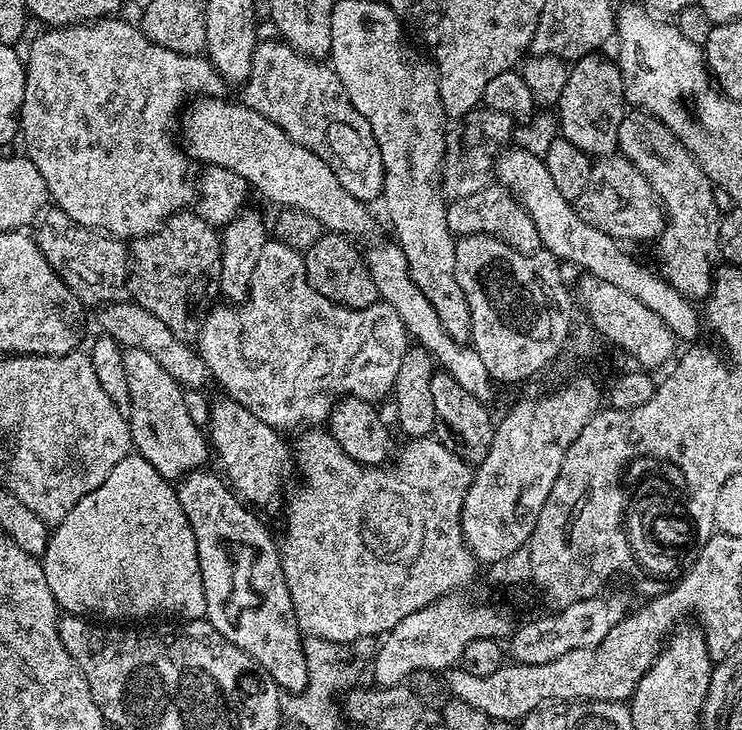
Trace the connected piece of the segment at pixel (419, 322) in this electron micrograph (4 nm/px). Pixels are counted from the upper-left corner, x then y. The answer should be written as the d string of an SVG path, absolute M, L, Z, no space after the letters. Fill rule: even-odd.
M395 242L389 244L376 244L372 249L366 252L366 265L370 278L374 280L374 286L378 286L378 294L383 303L394 306L398 310L398 316L406 326L409 337L419 347L426 349L432 355L433 361L443 371L453 376L458 385L468 390L474 398L483 402L490 401L492 396L492 387L494 381L490 370L486 370L486 365L482 363L482 358L467 343L450 338L446 330L442 330L442 322L438 322L438 314L434 314L434 306L422 290L410 278L410 270L406 262L406 254Z

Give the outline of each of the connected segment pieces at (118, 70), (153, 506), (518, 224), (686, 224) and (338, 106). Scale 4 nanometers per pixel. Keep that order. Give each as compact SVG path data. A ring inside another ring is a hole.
M105 18L87 24L52 26L44 30L48 32L42 33L29 46L24 65L24 97L18 117L18 132L22 140L24 136L25 149L23 148L23 151L28 159L34 162L34 166L38 166L38 174L42 174L48 187L48 195L54 201L55 207L67 214L74 222L87 228L95 228L97 232L105 233L113 238L143 238L151 236L161 224L171 221L175 212L185 211L198 196L198 188L193 177L192 180L188 177L189 157L179 143L171 144L168 141L168 131L171 130L172 123L175 120L177 123L178 113L189 98L195 96L223 97L226 85L214 70L214 66L203 55L179 56L174 54L147 40L135 23L127 24L126 21L120 19Z
M130 454L122 458L122 462L118 462L118 466L110 470L110 474L106 474L106 482L102 482L98 490L86 494L86 498L82 498L82 502L78 502L78 506L74 506L74 510L70 510L70 514L66 514L66 518L62 518L62 522L51 529L42 563L46 582L50 586L50 594L54 594L57 605L72 616L99 618L104 622L144 622L147 621L144 620L147 616L164 616L160 618L179 618L187 622L201 619L206 610L206 594L202 590L202 570L198 566L194 530L178 502L176 488L165 480L162 474L158 474L158 470L154 470L154 466L150 466L150 462L146 462L146 458L142 458L139 454Z
M487 186L477 193L457 196L447 205L447 210L448 228L453 237L493 236L522 254L541 251L538 226L534 226L532 215L515 200L507 188Z
M632 110L625 115L623 122L618 126L618 152L644 175L646 182L650 182L650 186L656 192L656 197L664 205L666 217L664 230L655 245L655 247L657 246L656 256L660 259L660 265L658 265L660 275L668 283L673 284L683 296L689 298L709 297L713 277L718 269L718 261L721 259L719 224L722 208L716 205L717 193L714 191L712 181L700 169L699 162L686 150L684 143L657 116L652 116L648 112Z
M279 38L261 39L254 50L250 74L242 85L242 91L242 102L247 108L258 110L258 114L277 124L291 140L298 142L298 146L318 154L318 158L322 158L322 162L334 170L338 182L342 182L342 186L354 198L372 202L376 195L379 197L383 193L384 167L380 147L370 130L370 122L366 122L366 118L362 118L362 114L358 114L350 102L335 68L319 60L309 60Z

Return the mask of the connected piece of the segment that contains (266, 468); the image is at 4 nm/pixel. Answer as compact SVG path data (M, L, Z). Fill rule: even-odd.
M231 398L223 399L213 402L212 413L208 416L208 428L206 424L206 436L215 459L216 456L220 459L219 471L223 479L241 501L257 509L276 507L279 509L282 497L285 495L284 483L294 476L293 449L289 443L287 446L280 437L283 435L277 429L254 418L254 414L246 410L246 406ZM280 495L282 495L281 500Z

